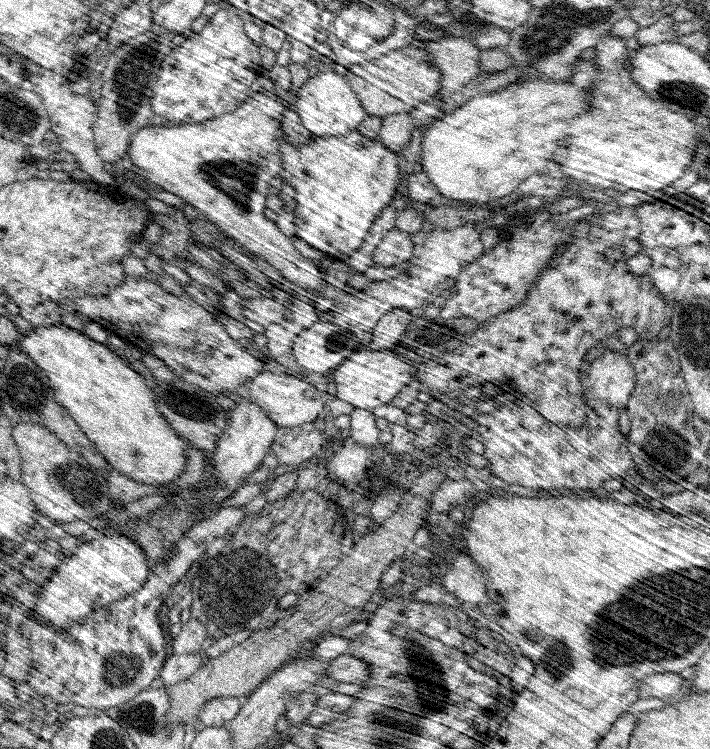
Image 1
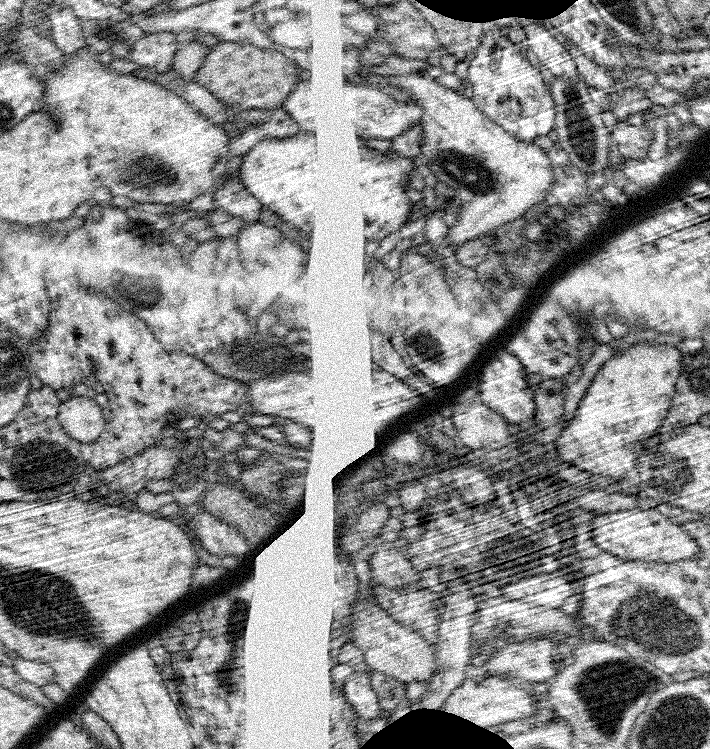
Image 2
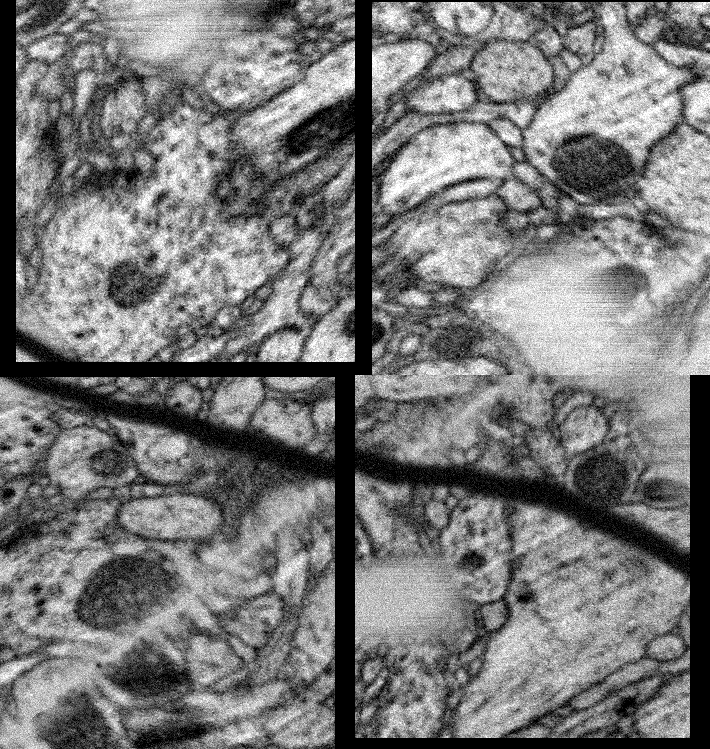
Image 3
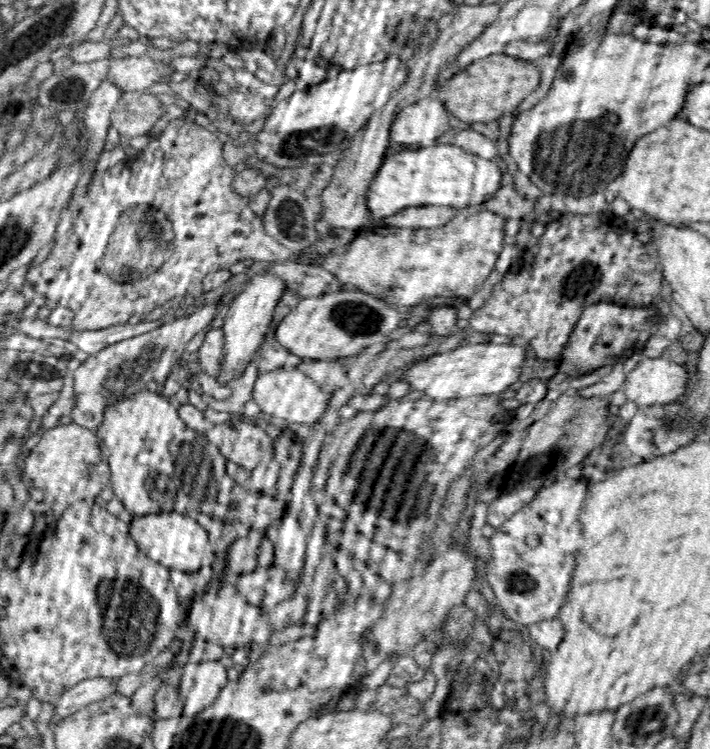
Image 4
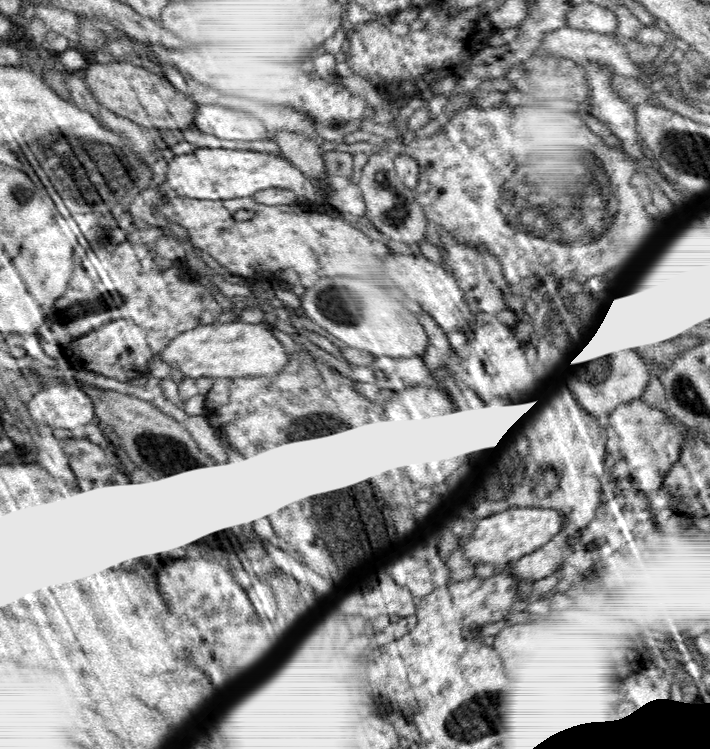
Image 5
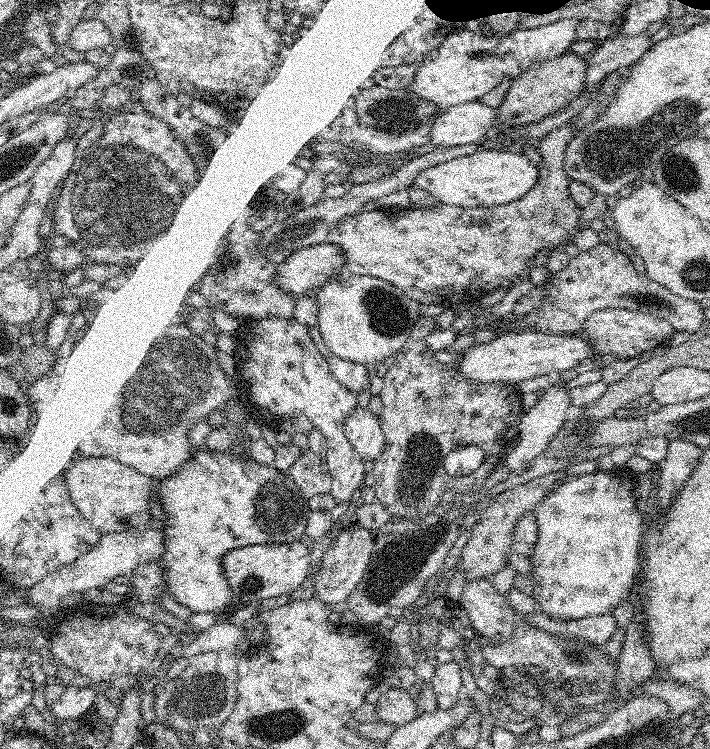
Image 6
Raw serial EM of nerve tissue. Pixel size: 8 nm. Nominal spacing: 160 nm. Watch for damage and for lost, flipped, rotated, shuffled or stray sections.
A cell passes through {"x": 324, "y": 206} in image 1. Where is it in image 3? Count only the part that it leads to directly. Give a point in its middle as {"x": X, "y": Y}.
{"x": 435, "y": 157}

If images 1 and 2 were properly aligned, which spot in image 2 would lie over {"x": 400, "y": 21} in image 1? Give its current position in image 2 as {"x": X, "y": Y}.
{"x": 259, "y": 15}

